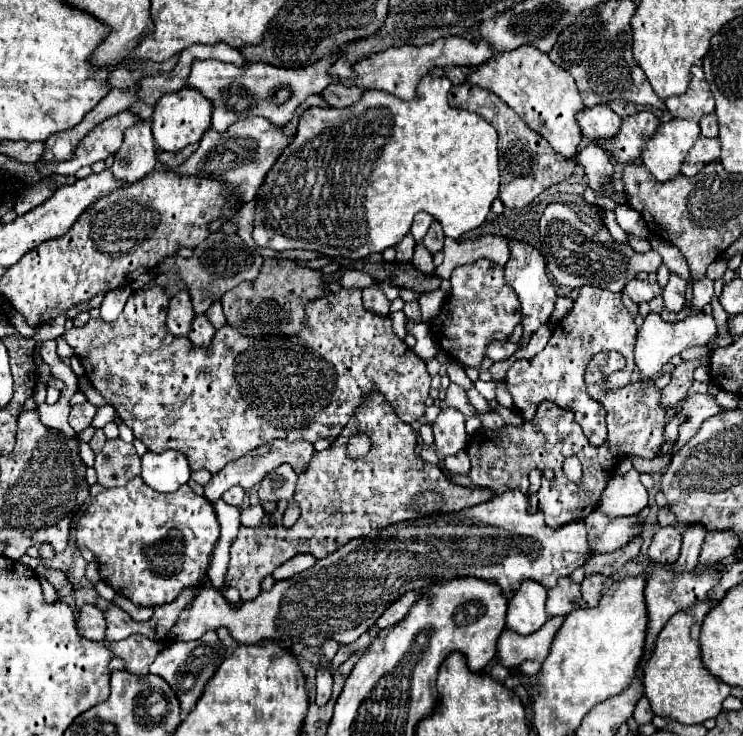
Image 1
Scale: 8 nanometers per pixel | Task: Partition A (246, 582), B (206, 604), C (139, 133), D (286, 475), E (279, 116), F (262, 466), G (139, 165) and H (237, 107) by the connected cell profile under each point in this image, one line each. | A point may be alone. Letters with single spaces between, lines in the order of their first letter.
A
B
C G
D
E H
F

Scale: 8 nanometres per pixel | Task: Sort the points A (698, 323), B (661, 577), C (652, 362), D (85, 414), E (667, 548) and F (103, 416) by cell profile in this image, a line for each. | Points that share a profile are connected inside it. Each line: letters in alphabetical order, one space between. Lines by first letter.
A C
B
D
E
F

